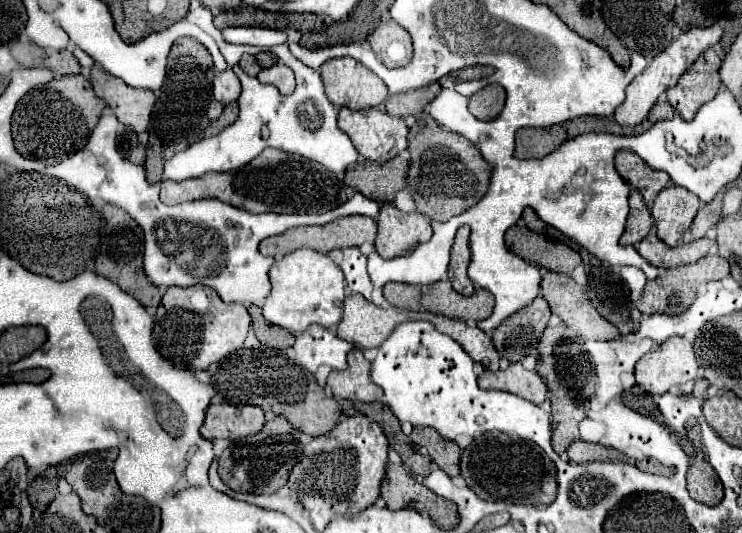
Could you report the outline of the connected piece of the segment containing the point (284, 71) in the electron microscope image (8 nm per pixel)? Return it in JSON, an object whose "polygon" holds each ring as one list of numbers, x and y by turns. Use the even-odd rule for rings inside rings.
{"polygon":[[275,64,271,68,263,68,257,78,263,84,273,84,283,96,289,96,295,90,293,70,289,70,285,64]]}

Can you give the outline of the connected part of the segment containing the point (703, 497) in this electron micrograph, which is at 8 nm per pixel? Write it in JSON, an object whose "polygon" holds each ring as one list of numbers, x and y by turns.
{"polygon":[[701,450,695,452,695,458,687,472,687,490,691,498,703,502,707,506,715,506,723,500,723,484,715,470,705,462]]}

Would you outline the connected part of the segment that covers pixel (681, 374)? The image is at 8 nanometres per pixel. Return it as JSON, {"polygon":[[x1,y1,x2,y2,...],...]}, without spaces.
{"polygon":[[673,336,637,362,635,378,645,392,661,396,673,386,695,380,697,370,699,366,691,344,685,338]]}

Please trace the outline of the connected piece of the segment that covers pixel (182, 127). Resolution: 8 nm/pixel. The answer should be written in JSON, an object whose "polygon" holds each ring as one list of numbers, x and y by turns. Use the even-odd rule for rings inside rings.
{"polygon":[[181,38,169,54,167,78,165,78,165,84,161,88,159,100,155,102,153,118,151,118,151,124,149,124,149,144,147,144,145,172,147,172,147,180,151,184,161,180,161,172,163,172,161,152,163,152,163,148,167,144,171,144,173,140,193,132,199,126,201,118,205,116,207,104,211,100,213,78,215,78,215,70,213,70,213,60,211,60,211,54,207,52,207,48,193,38]]}

